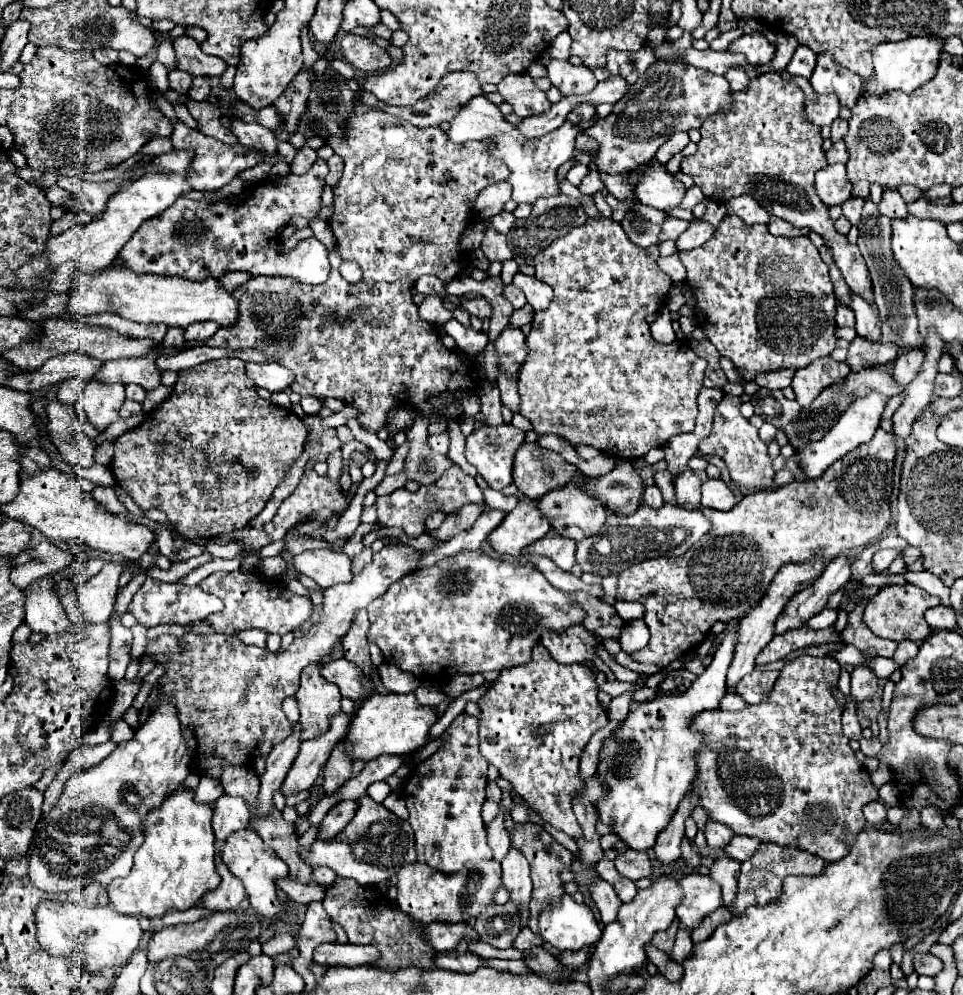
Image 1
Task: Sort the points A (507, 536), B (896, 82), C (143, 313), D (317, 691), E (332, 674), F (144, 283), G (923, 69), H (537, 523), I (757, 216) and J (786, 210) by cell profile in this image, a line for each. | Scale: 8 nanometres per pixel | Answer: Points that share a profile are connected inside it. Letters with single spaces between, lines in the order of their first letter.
A H
B G
C F
D
E
I
J

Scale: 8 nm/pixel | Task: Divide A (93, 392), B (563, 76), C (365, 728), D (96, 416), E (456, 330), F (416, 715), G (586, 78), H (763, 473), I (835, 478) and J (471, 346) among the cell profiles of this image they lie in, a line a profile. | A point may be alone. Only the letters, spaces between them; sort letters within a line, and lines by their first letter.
A D
B G
C F
E J
H
I

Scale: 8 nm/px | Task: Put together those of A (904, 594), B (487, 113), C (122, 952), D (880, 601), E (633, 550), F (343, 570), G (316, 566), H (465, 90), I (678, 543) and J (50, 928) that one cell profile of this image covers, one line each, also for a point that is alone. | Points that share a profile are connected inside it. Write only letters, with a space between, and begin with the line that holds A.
A D
B
C J
E I
F G
H

